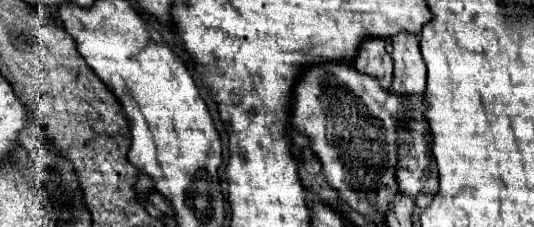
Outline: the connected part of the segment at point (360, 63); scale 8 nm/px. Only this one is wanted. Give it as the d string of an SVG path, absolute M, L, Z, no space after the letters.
M366 40L360 46L360 52L354 60L358 72L368 72L368 76L376 76L384 88L392 90L392 60L384 50L384 40Z

